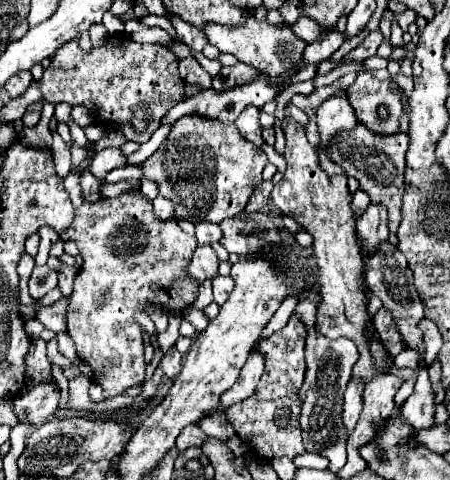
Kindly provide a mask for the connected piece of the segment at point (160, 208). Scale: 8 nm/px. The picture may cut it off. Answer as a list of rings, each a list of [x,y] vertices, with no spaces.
[[[161,195],[153,201],[153,211],[155,211],[155,215],[157,215],[157,217],[161,217],[161,219],[171,219],[171,217],[173,217],[173,213],[175,213],[173,203],[171,203],[169,199],[161,197]]]

